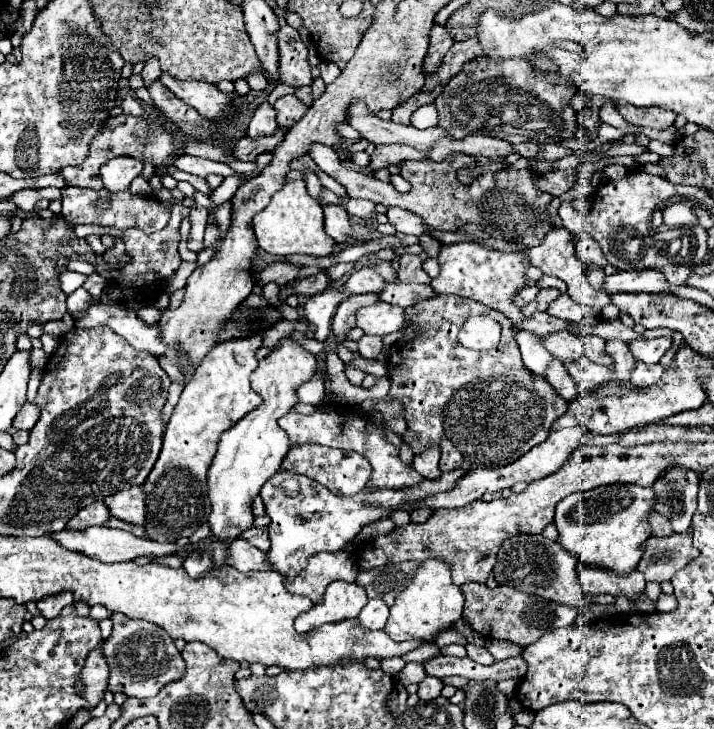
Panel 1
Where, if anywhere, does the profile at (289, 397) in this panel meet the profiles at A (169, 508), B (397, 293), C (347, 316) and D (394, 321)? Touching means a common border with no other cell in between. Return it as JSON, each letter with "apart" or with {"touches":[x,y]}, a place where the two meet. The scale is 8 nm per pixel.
{"A":{"touches":[228,429]},"B":"apart","C":"apart","D":"apart"}

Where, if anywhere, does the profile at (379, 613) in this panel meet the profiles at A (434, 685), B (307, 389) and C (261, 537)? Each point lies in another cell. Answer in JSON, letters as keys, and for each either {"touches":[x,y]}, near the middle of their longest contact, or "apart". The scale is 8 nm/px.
{"A":"apart","B":"apart","C":"apart"}

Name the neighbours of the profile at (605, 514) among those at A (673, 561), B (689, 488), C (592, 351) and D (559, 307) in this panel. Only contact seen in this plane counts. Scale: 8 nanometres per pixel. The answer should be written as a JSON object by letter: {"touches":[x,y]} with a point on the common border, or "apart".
{"A":{"touches":[642,550]},"B":{"touches":[654,496]},"C":"apart","D":"apart"}

